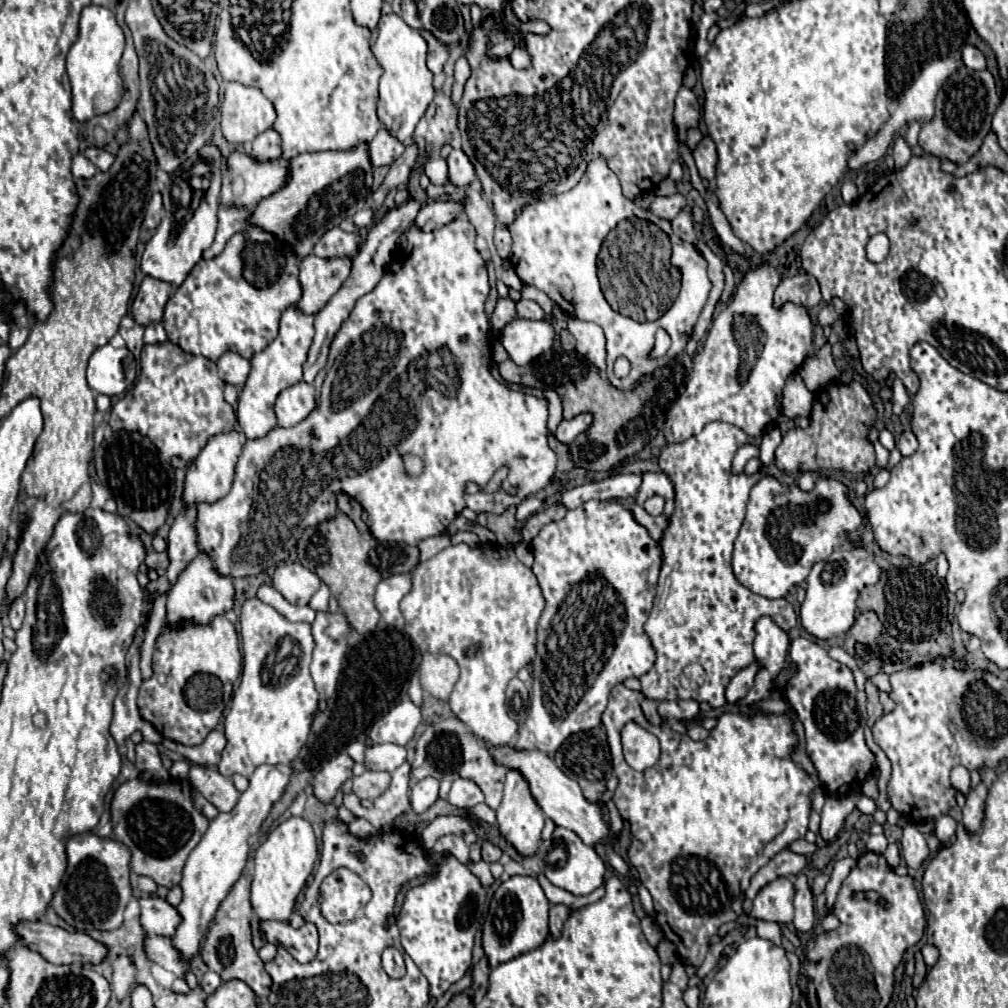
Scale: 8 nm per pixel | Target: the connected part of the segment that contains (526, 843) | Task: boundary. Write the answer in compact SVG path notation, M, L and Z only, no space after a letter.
M509 769L507 771L507 779L505 779L505 793L503 793L503 801L497 807L497 825L501 835L523 855L523 857L531 857L541 841L541 831L543 831L543 823L545 823L545 815L541 811L541 807L537 805L535 797L529 791L529 783L527 779L515 771Z

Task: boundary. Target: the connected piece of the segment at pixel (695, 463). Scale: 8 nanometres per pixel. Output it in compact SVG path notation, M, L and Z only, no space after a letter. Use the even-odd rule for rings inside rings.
M709 423L699 435L693 435L683 443L665 445L659 455L659 467L663 469L663 473L667 473L667 477L673 481L675 487L675 511L671 515L669 527L665 529L665 535L659 541L663 551L663 565L661 565L653 609L645 623L645 633L649 635L657 651L657 661L653 669L639 679L641 691L649 699L657 701L694 699L699 703L707 701L713 709L723 707L727 703L725 699L727 683L737 675L739 669L747 667L753 661L755 621L761 615L768 615L787 633L798 623L797 614L785 599L773 601L755 595L753 591L743 587L733 575L731 557L733 557L735 539L745 519L749 489L753 481L757 481L755 475L731 473L731 461L737 449L743 447L745 443L749 443L749 437L739 427L733 427L729 423ZM689 663L699 663L707 673L707 679L700 687L696 687L684 675L684 669Z

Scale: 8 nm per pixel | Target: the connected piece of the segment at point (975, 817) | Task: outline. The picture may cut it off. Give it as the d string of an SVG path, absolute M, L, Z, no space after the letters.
M981 781L965 797L965 807L963 807L963 819L961 819L961 823L971 833L979 833L979 829L981 829L983 807L985 807L985 799L987 799L987 787L989 785L985 781Z

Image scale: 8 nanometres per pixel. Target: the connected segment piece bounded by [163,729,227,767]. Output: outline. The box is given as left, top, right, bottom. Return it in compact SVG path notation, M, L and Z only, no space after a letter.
M211 731L207 735L207 739L201 743L201 745L195 745L195 747L185 747L181 743L173 743L169 739L163 739L163 745L171 751L177 751L181 755L185 755L191 763L195 765L217 765L221 761L221 753L227 745L227 737L223 735L223 731Z

